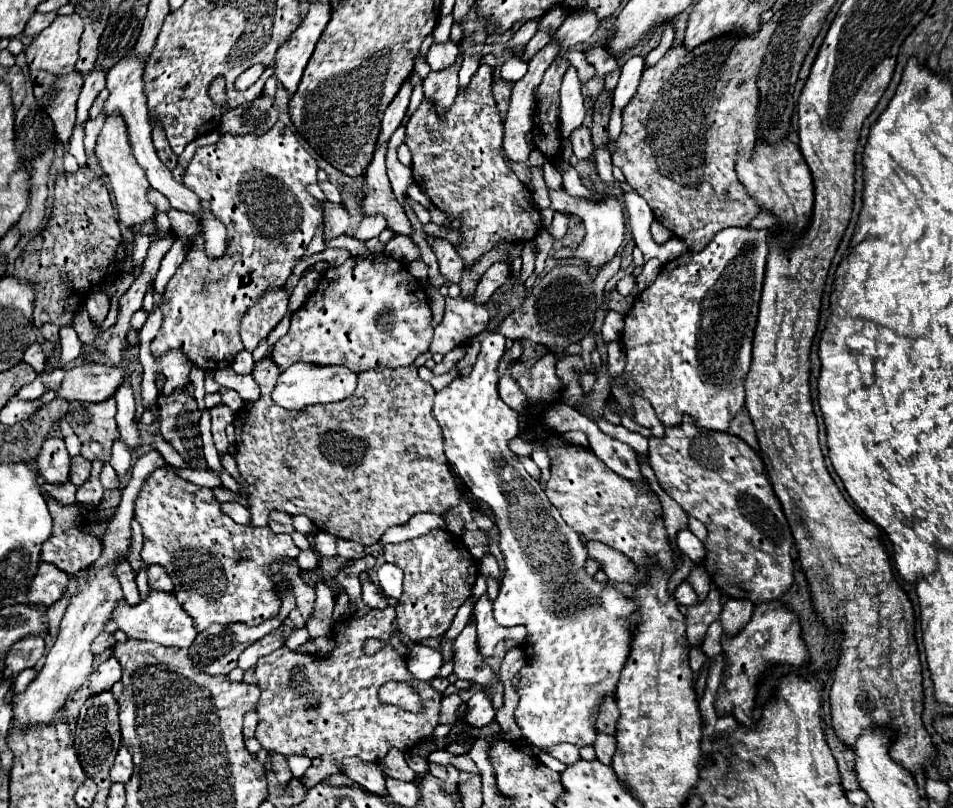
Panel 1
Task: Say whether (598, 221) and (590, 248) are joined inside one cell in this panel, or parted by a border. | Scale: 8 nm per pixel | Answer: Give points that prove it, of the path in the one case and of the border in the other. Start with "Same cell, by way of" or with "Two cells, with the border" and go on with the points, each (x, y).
Same cell, by way of (604, 236)

